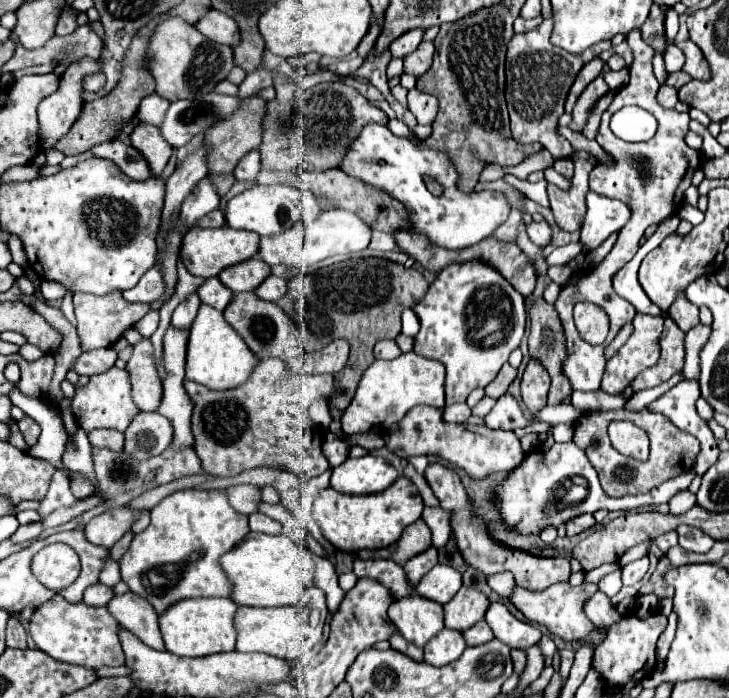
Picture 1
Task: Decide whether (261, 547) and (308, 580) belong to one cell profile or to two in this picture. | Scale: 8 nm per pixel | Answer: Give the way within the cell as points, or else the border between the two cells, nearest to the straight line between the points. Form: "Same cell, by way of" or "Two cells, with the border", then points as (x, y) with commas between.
Same cell, by way of (265, 568)

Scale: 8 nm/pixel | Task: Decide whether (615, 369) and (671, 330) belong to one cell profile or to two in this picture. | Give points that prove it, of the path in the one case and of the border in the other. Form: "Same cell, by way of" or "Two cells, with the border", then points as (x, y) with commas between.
Two cells, with the border (631, 385), (638, 374), (658, 363), (661, 356), (661, 337), (663, 327), (665, 326), (665, 319)

